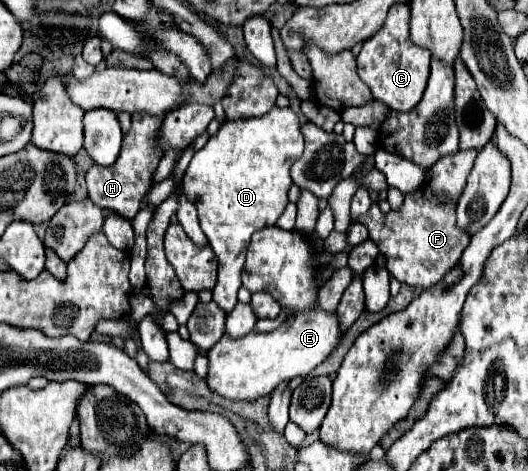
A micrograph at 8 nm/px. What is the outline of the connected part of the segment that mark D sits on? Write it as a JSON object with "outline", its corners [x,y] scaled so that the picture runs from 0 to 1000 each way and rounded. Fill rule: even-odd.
{"outline":[[[517,227],[509,240],[475,253],[445,253],[426,257],[411,287],[403,287],[384,316],[377,316],[350,372],[347,372],[347,406],[369,435],[377,452],[377,473],[384,495],[396,507],[411,550],[415,550],[415,592],[403,614],[403,639],[422,652],[422,660],[438,665],[449,648],[449,618],[456,609],[456,575],[460,575],[460,541],[468,537],[468,516],[475,499],[498,482],[521,478],[544,439],[544,406],[551,389],[551,346],[574,325],[574,287],[566,287],[566,253],[551,231]]]}

